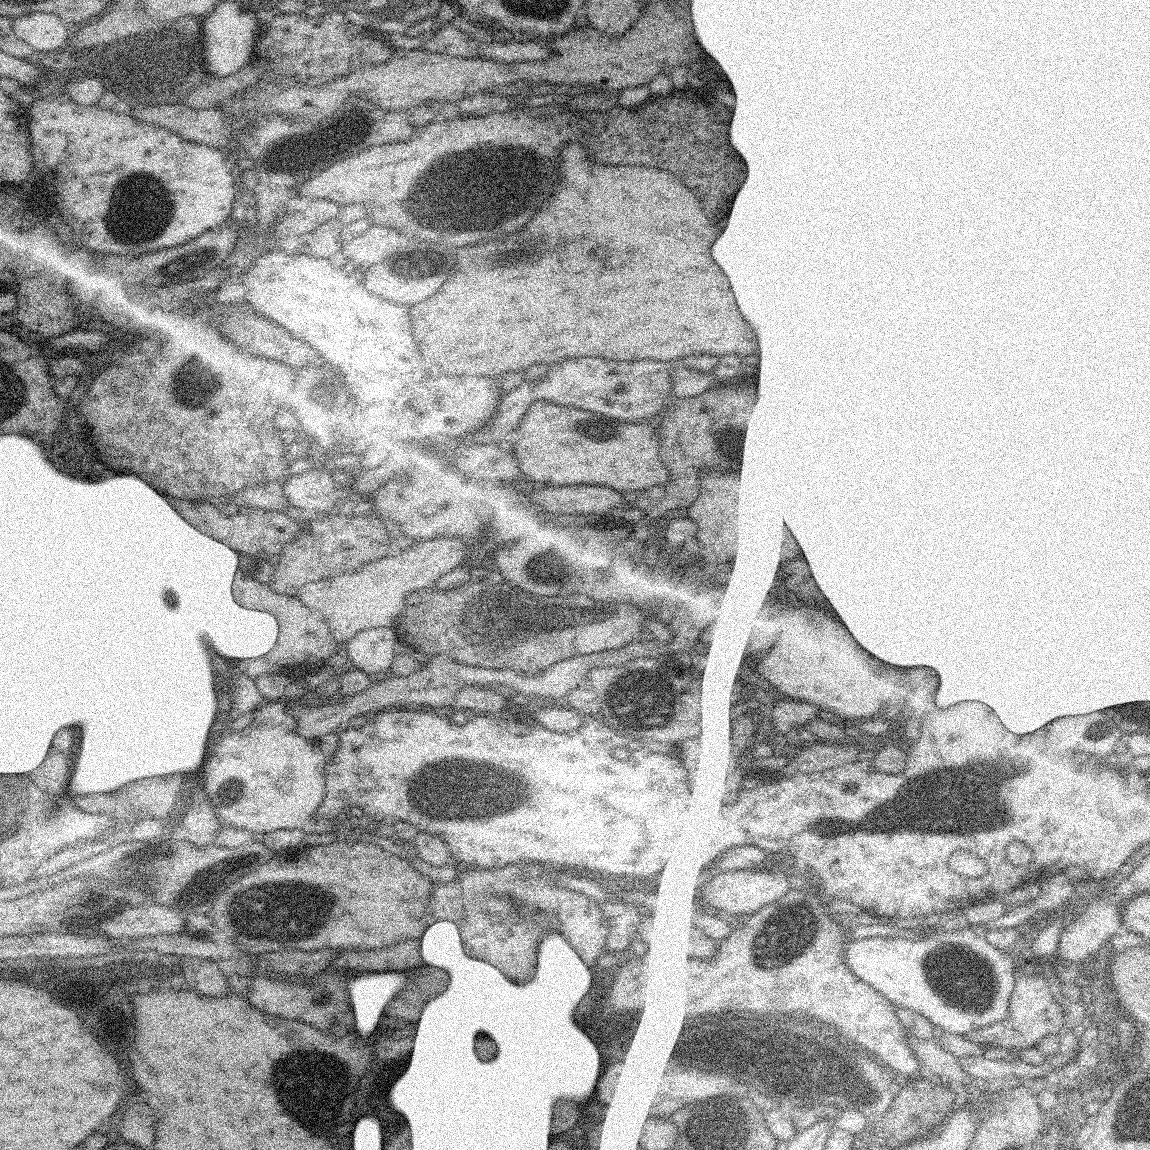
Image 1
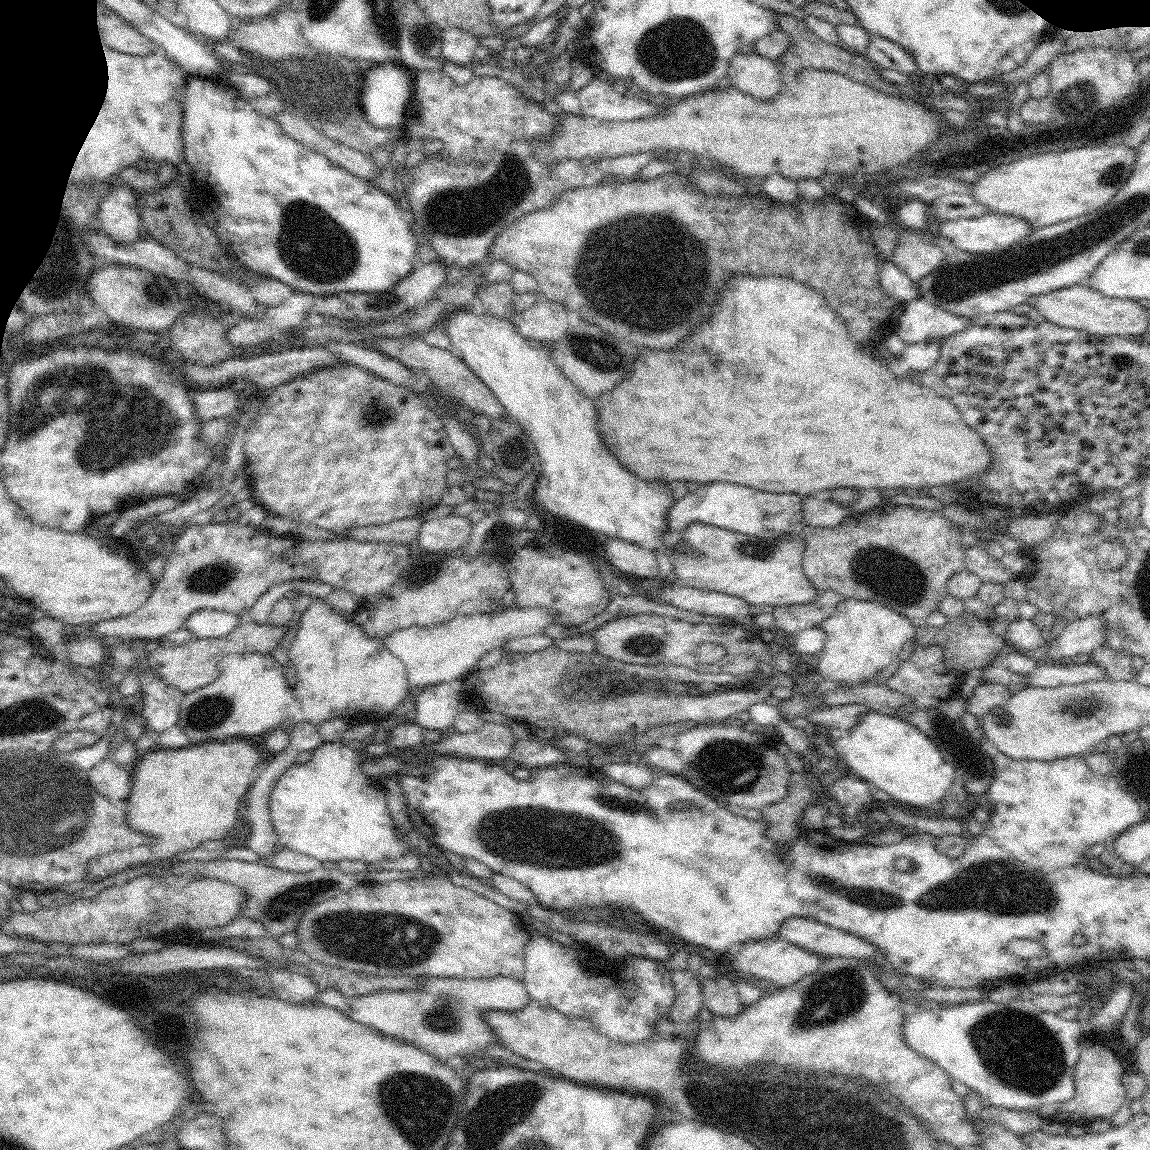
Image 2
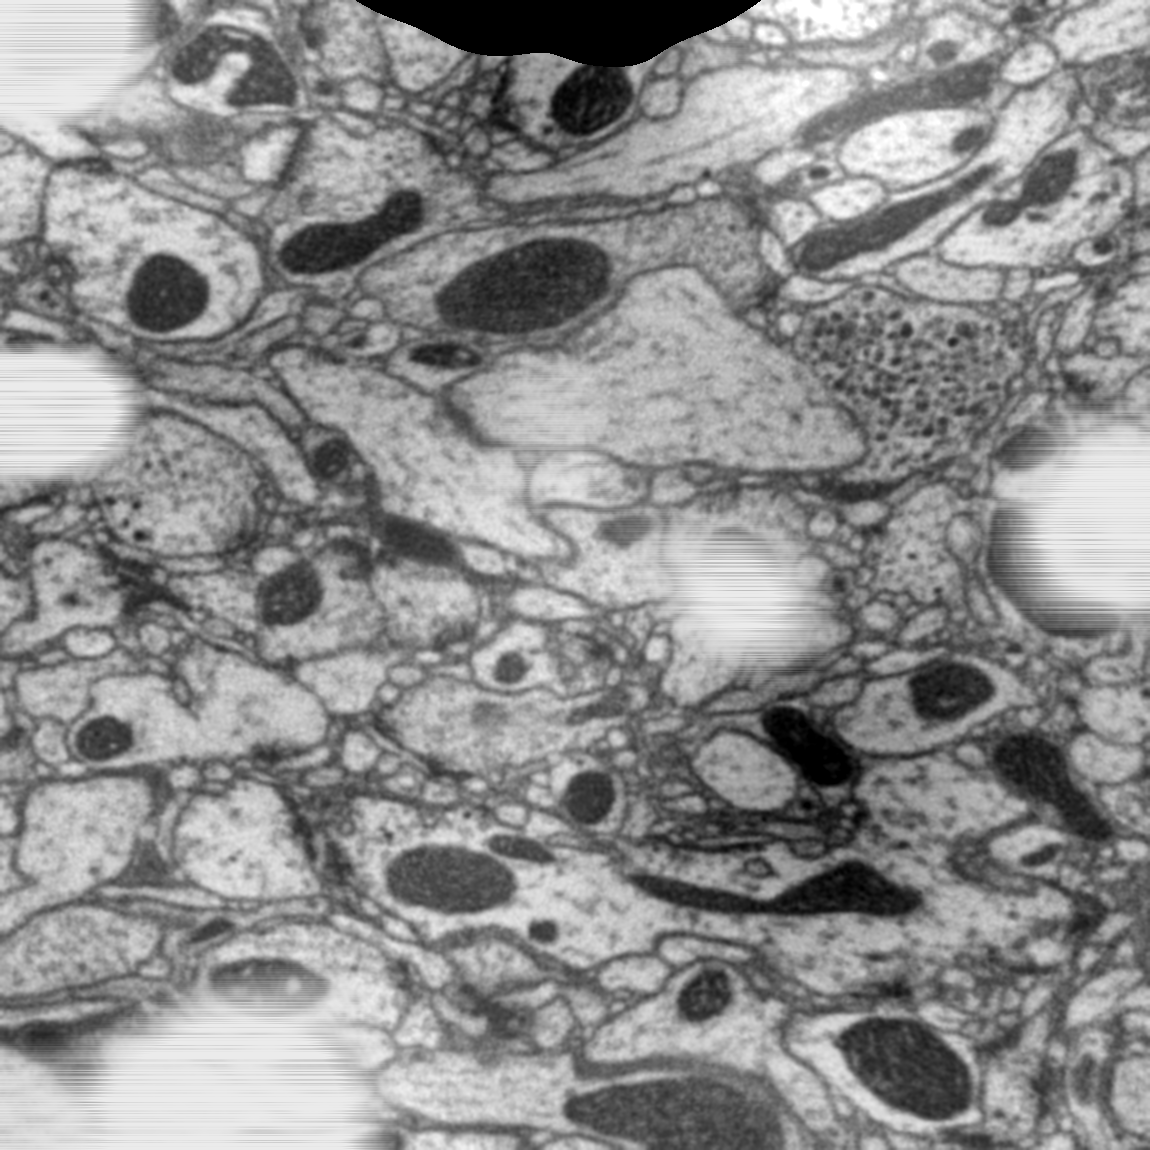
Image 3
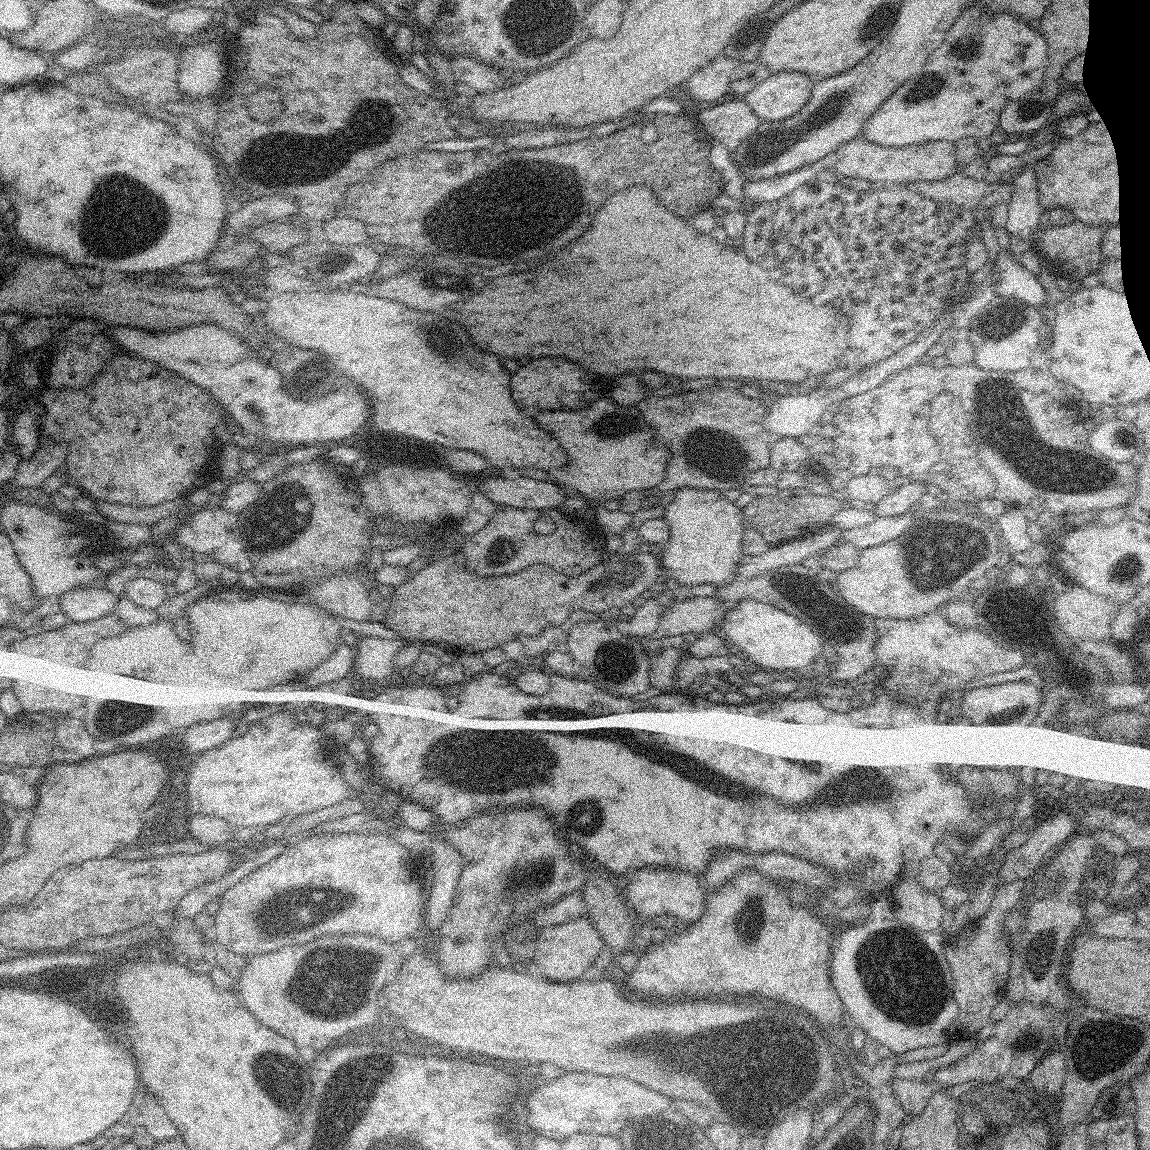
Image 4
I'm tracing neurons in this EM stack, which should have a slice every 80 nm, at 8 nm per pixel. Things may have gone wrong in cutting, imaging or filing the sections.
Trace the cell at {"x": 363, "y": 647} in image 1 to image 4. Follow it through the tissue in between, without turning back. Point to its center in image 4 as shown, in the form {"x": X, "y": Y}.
{"x": 375, "y": 663}

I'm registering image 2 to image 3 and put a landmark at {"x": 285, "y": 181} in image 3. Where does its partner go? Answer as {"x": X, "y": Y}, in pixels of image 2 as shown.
{"x": 400, "y": 135}

